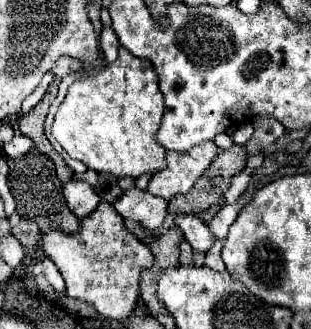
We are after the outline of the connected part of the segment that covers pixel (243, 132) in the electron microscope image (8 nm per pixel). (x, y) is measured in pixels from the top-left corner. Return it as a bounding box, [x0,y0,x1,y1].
[231,123,253,145]

